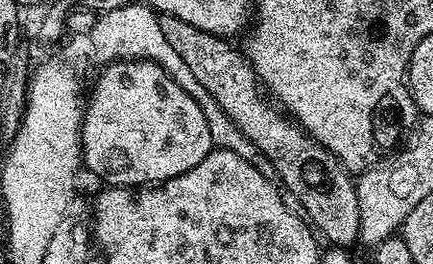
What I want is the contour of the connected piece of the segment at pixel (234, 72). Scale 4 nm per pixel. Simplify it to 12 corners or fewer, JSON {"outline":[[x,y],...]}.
{"outline":[[163,36],[330,246],[361,236],[341,161],[270,100],[226,38]]}

